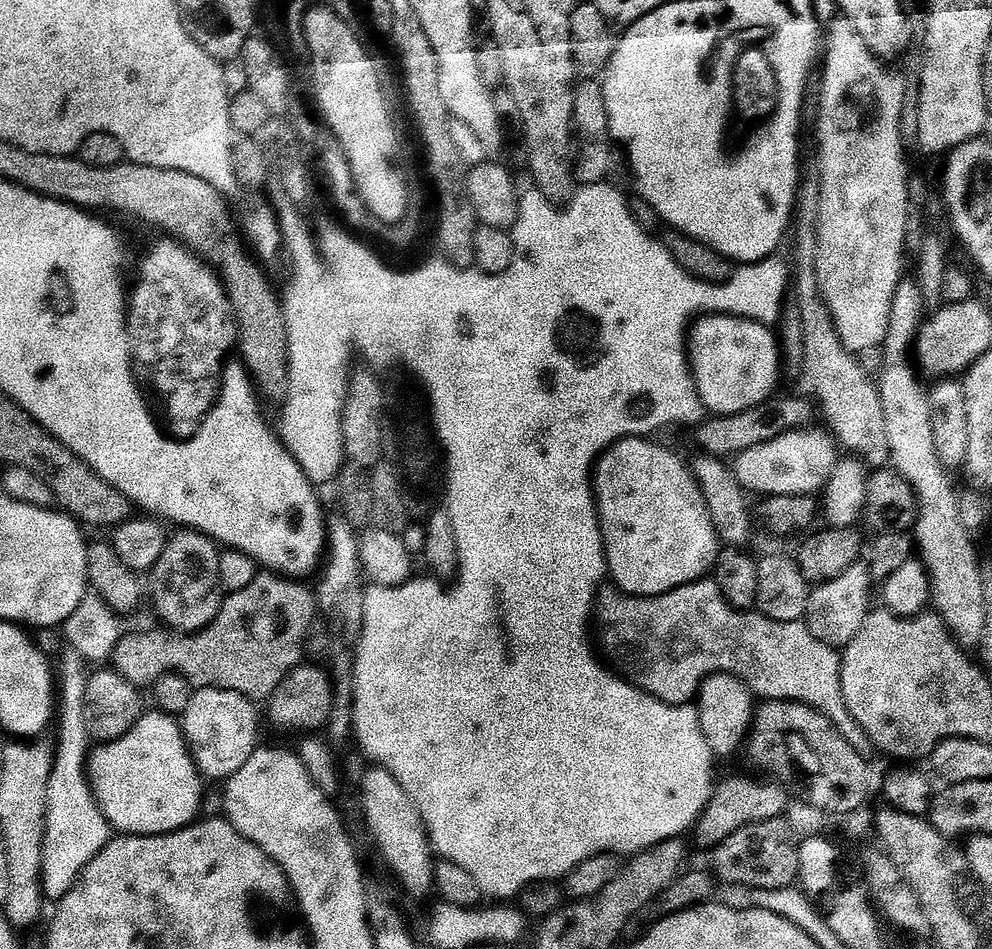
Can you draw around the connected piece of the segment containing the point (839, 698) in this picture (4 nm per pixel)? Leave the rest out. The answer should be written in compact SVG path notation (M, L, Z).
M715 579L696 580L661 596L631 596L615 586L601 587L594 605L594 636L604 647L603 655L609 656L611 667L629 684L660 700L663 704L692 704L699 697L700 688L707 676L728 672L739 676L752 691L753 697L765 700L793 700L819 710L830 723L854 746L865 754L873 751L868 736L846 706L842 694L842 656L837 649L810 634L807 623L801 621L778 622L757 610L732 607L716 585Z

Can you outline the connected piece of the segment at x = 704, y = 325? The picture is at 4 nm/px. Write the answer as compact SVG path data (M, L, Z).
M701 316L690 329L690 367L696 393L713 417L733 416L767 404L773 399L776 383L782 380L781 351L778 336L767 324L743 320L741 316Z

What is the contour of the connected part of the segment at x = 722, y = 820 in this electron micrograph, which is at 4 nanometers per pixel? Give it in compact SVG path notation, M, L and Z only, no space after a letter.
M732 776L715 785L714 791L704 812L700 815L695 825L696 844L705 850L711 850L720 845L721 840L730 838L738 830L742 830L751 824L778 820L785 815L788 808L789 789L785 785L772 778L760 778L755 780L752 776Z

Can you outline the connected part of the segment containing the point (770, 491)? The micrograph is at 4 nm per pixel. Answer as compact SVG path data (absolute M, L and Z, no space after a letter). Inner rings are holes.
M818 428L800 429L787 432L777 439L763 443L762 446L750 447L735 457L732 469L739 480L739 484L751 495L762 494L761 497L804 497L821 493L833 476L840 461L840 448L837 441L827 432Z

